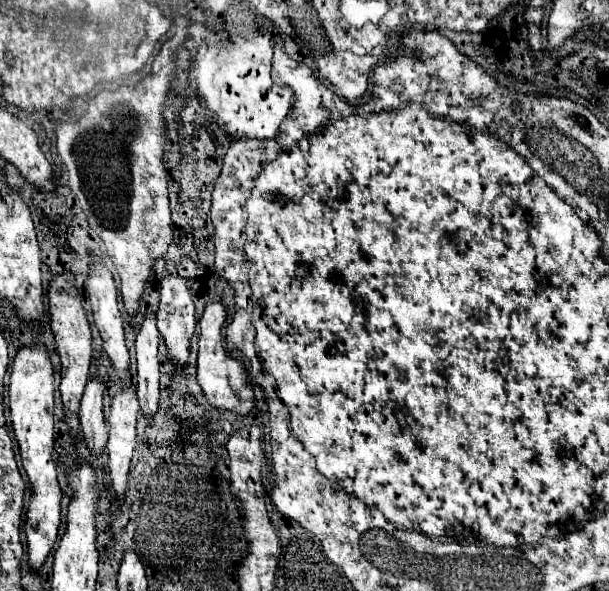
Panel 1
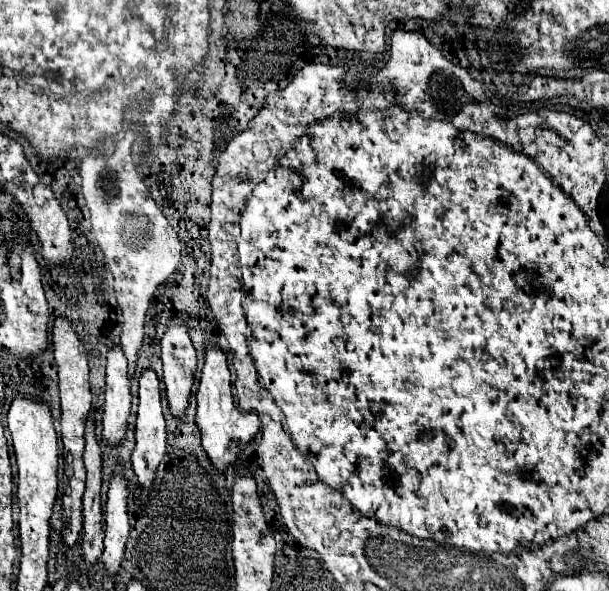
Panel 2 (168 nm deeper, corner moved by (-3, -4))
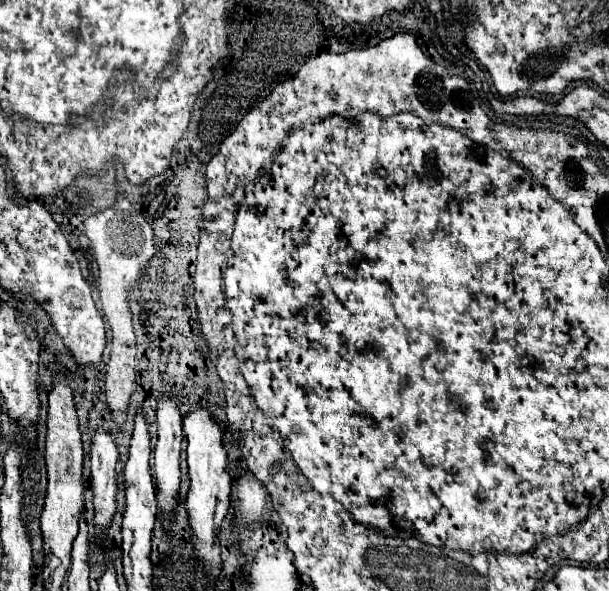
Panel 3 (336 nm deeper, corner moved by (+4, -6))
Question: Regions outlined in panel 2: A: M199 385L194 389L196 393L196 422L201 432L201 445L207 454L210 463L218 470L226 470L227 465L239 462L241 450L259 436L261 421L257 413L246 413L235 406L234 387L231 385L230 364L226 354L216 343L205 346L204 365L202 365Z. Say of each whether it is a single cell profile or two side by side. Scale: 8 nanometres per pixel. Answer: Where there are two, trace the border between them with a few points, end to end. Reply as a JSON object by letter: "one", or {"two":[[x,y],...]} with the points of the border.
{"A":"one"}

